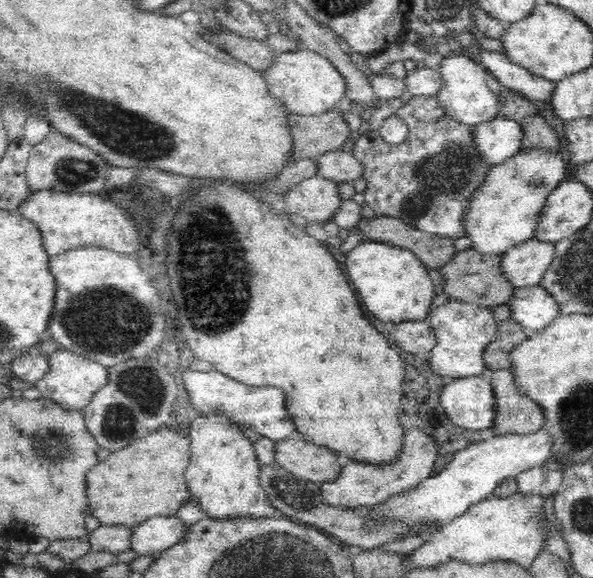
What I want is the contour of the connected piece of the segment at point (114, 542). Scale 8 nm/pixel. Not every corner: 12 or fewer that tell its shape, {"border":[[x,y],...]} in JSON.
{"border":[[102,524],[91,531],[97,551],[133,550],[137,528]]}

